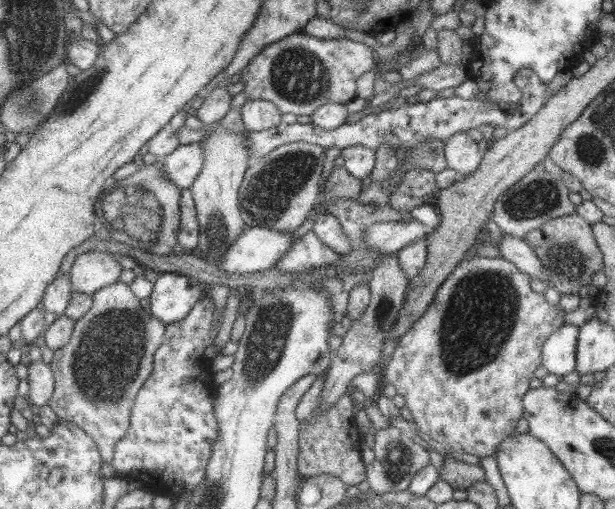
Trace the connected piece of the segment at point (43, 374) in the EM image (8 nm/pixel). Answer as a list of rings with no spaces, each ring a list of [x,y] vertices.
[[[41,360],[31,361],[27,366],[26,379],[29,384],[29,391],[26,395],[27,401],[38,407],[47,405],[54,385],[53,373],[49,364]]]

